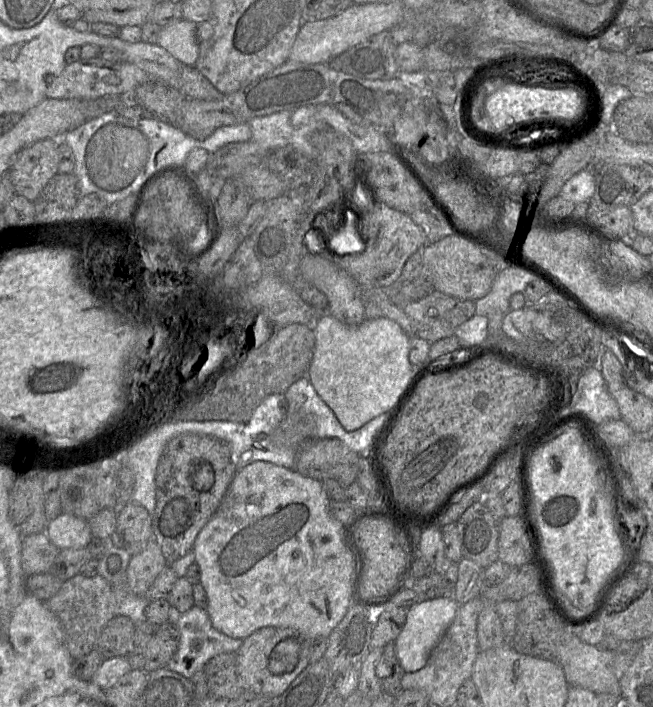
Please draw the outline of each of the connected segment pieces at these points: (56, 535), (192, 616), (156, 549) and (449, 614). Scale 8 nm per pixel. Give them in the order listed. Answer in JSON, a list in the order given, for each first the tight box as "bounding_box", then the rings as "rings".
[{"bounding_box":[45,513,92,550],"rings":[[[69,513],[49,520],[45,534],[60,550],[86,548],[92,537],[88,521]]]},{"bounding_box":[165,605,242,679],"rings":[[[193,605],[191,609],[180,614],[174,623],[180,633],[180,642],[175,655],[165,666],[169,670],[191,679],[196,672],[204,669],[205,664],[221,653],[237,652],[241,647],[242,639],[232,638],[216,630],[206,610]]]},{"bounding_box":[127,537,167,596],"rings":[[[152,537],[140,553],[131,556],[127,567],[130,590],[138,596],[145,596],[156,577],[166,567],[167,562],[161,548]]]},{"bounding_box":[394,595,458,672],"rings":[[[443,595],[421,600],[409,608],[405,625],[394,641],[397,658],[404,672],[415,672],[426,665],[432,650],[453,622],[458,607],[452,595]]]}]

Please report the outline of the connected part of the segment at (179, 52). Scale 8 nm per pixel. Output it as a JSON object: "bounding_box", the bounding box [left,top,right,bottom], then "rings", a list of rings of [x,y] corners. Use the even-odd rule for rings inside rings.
{"bounding_box":[157,19,199,67],"rings":[[[180,19],[163,26],[157,45],[164,48],[183,65],[195,67],[199,56],[197,24]]]}

